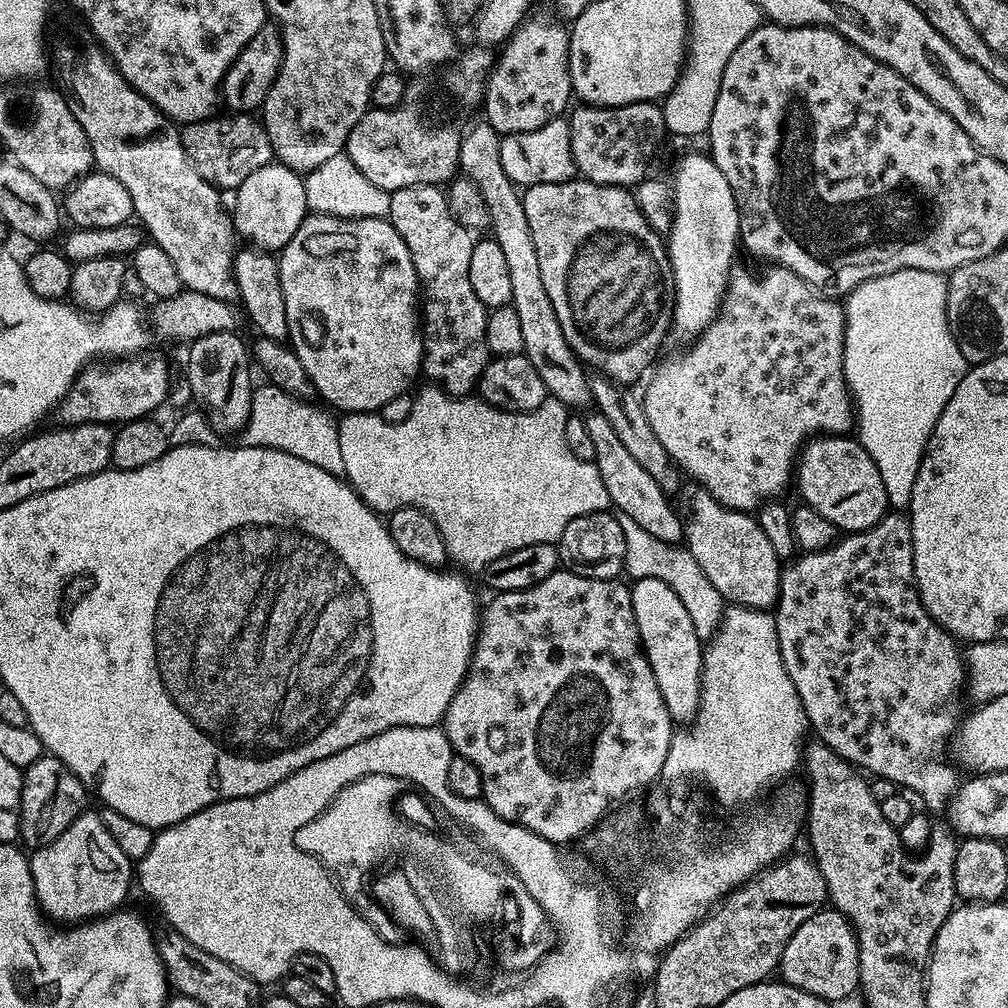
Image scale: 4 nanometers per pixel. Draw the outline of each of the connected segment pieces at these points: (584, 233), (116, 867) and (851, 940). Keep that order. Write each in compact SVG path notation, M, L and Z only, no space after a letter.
M573 178L561 184L527 185L522 199L526 218L530 222L530 234L534 238L534 250L538 250L538 270L542 270L542 286L546 286L546 294L550 294L550 302L554 302L554 314L558 314L558 326L562 326L562 334L566 334L566 342L575 350L581 361L590 366L594 364L603 375L609 376L620 384L635 385L635 380L644 371L647 373L653 367L652 359L655 358L664 336L666 340L666 333L672 323L674 303L672 267L668 261L668 246L665 237L648 225L647 218L636 205L635 195L627 188L602 186L583 178Z
M91 810L74 818L54 842L35 849L30 863L41 913L49 921L61 920L59 923L64 926L75 926L117 911L128 896L128 887L134 884L133 861L122 854L100 815Z
M831 906L806 918L806 922L794 930L794 938L786 942L786 950L782 950L778 976L783 983L823 1000L846 999L852 991L860 988L858 938L852 924Z

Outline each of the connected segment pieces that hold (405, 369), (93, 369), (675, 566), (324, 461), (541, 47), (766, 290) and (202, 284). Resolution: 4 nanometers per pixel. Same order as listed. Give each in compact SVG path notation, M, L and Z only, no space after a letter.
M305 216L302 226L290 238L290 242L279 253L280 281L282 282L282 298L286 302L286 322L288 323L288 340L290 346L298 354L302 366L306 366L306 374L315 386L321 401L329 400L333 409L341 408L341 413L374 412L390 402L390 398L398 398L409 391L408 387L419 377L424 363L424 334L422 331L422 316L418 311L418 293L421 291L419 280L416 279L414 262L410 258L410 250L406 250L406 242L394 230L387 218L358 218L347 220L337 216Z
M137 354L119 362L92 362L79 372L70 390L54 409L55 423L60 426L74 424L107 424L119 426L129 420L147 417L164 399L169 399L168 360L164 356Z
M626 515L619 517L620 525L626 538L626 558L624 559L624 572L632 575L633 581L642 578L658 578L682 598L682 606L690 613L690 622L694 622L694 630L699 634L701 641L711 640L712 635L720 628L720 623L724 621L724 609L726 601L718 590L714 590L714 582L702 574L702 566L694 562L694 558L689 554L687 547L667 544L664 540L654 538L654 534L646 534L634 518Z
M269 384L259 385L252 394L250 418L242 433L243 443L247 447L281 449L320 469L330 470L330 452L336 454L340 450L339 421L329 409L326 411L312 403L288 395L281 388Z
M532 14L524 19L499 49L500 61L487 73L483 119L501 137L538 130L569 111L568 99L574 96L568 69L569 29L563 19L552 16Z
M775 266L763 270L765 272L761 276L755 276L752 272L733 271L728 277L728 292L724 295L720 313L712 319L708 329L691 341L681 356L672 356L660 369L657 367L651 373L652 381L642 391L646 418L650 418L654 434L658 434L658 442L666 446L666 454L670 454L670 458L685 473L690 472L697 479L699 487L705 488L720 504L746 513L759 509L761 504L781 495L779 492L793 479L800 449L812 437L821 434L848 434L854 428L852 395L848 393L848 383L844 377L844 304L839 299L817 292L790 270Z
M71 15L62 17L57 22L56 29L55 24L51 29L50 64L51 67L52 64L56 67L56 76L61 84L59 87L66 93L72 105L74 118L78 118L82 130L86 130L95 167L110 174L110 178L118 178L118 182L122 182L122 186L130 190L135 219L147 235L148 232L152 235L149 236L151 243L166 250L181 285L187 291L210 294L210 298L218 298L227 304L235 305L240 298L234 278L238 237L229 209L226 204L224 208L220 201L221 189L216 188L199 173L195 162L184 149L181 129L126 80L87 23L79 15Z

